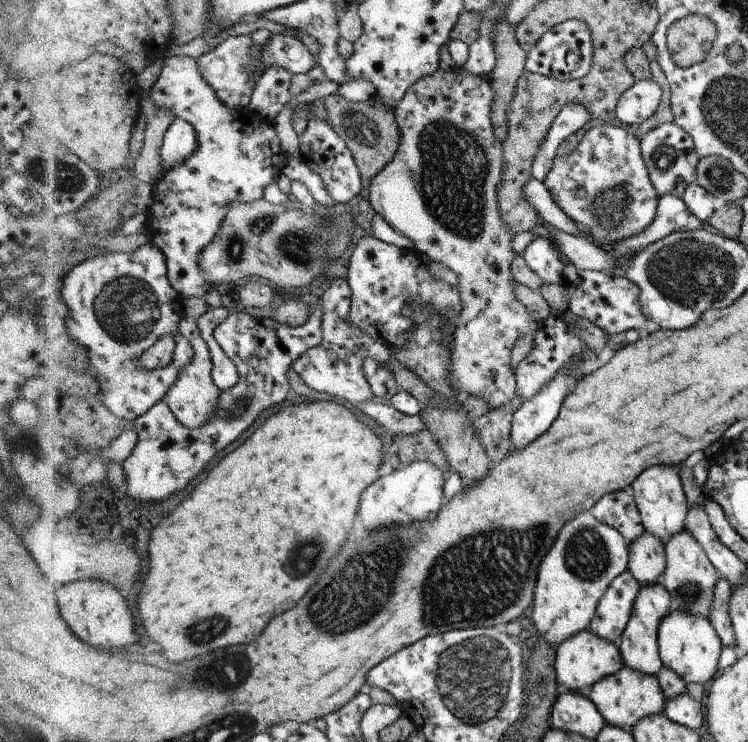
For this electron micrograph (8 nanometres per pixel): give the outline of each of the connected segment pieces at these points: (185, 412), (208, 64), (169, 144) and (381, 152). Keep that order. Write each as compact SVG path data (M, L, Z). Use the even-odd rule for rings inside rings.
M186 315L180 322L180 332L192 342L192 346L196 350L196 356L194 356L194 362L190 362L190 366L186 366L180 372L180 378L178 378L176 386L170 390L170 394L166 396L165 400L169 402L170 408L173 409L184 425L190 428L202 428L216 414L216 408L218 408L218 402L220 402L223 390L214 382L213 368L215 364L214 360L212 360L212 352L210 352L208 342L202 336L202 329L198 320L193 315Z
M242 35L230 37L198 58L204 78L218 92L220 100L230 108L248 107L251 104L256 87L263 77L262 74L258 74L262 72L260 66L264 66L260 52L260 45L256 44L252 35Z
M176 118L168 128L161 147L164 171L174 170L184 164L200 148L199 134L192 122Z
M340 92L330 94L319 105L326 121L332 130L346 142L358 167L362 187L369 188L372 178L386 166L390 157L398 150L400 131L398 130L394 111L384 108L384 104L377 97L372 97L368 102L348 102L340 96Z

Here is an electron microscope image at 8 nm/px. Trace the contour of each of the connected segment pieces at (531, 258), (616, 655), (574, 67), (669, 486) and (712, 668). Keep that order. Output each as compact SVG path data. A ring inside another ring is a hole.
M535 237L521 256L528 268L538 274L544 283L558 284L565 279L566 262L554 239Z
M589 628L570 636L570 639L564 643L558 644L555 651L556 680L561 690L581 692L584 688L593 687L594 684L600 682L606 676L616 674L624 665L621 659L620 645L610 640L602 640L602 637L591 632Z
M575 19L546 32L532 52L527 50L524 68L528 72L538 72L554 79L569 81L586 76L590 72L592 61L592 32L586 22Z
M656 466L646 470L634 484L630 486L630 492L637 502L638 512L641 513L642 524L645 532L653 533L665 544L668 540L682 532L685 528L685 520L689 514L688 497L685 495L685 486L681 478L681 466Z
M672 609L658 626L658 650L663 666L674 670L687 684L706 684L718 670L723 646L721 637L706 616Z

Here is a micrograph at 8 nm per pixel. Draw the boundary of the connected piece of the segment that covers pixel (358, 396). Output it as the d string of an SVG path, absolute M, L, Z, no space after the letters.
M342 272L332 276L319 295L317 307L322 310L322 340L318 346L310 348L294 361L294 372L315 391L338 396L340 400L348 400L353 405L371 401L376 397L365 376L365 360L372 358L381 365L388 365L393 356L391 350L369 334L360 332L360 328L346 324L353 292Z

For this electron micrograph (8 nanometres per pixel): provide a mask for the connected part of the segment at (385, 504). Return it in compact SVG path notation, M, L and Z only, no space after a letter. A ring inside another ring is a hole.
M414 461L407 465L400 463L396 470L388 470L372 486L366 488L366 496L362 496L362 526L370 528L370 532L378 528L390 528L394 524L402 526L406 524L422 524L436 520L441 514L442 484L444 484L444 472L428 461Z

